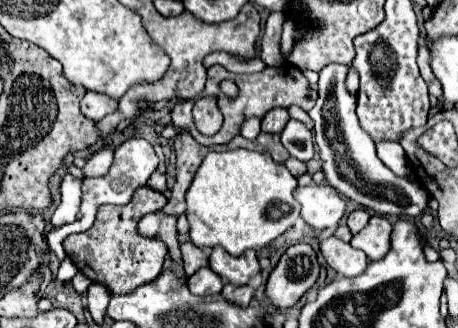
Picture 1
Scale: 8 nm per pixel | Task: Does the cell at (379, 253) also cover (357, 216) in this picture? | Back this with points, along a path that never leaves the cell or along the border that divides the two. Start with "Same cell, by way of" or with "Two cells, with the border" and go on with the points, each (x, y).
Two cells, with the border (353, 235), (358, 234), (360, 230), (363, 230), (368, 225), (368, 222), (370, 221), (372, 214)

